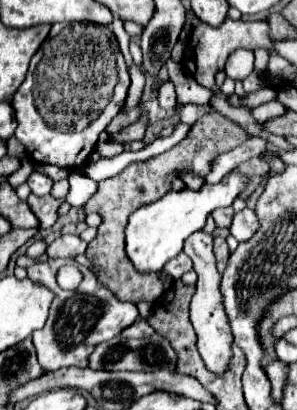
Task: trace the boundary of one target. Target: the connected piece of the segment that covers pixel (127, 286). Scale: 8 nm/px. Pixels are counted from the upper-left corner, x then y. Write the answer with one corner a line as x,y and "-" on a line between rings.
208,112
190,128
188,136
180,144
176,144
172,150
148,162
130,164
118,176
108,178
98,184
98,192
88,200
88,204
84,206
84,212
100,214
102,223
97,228
96,237
88,244
85,255
100,268
96,274
106,284
106,288
110,288
120,300
130,300
134,304
138,304
140,300
156,302
164,294
164,274
138,272
124,252
124,224
128,222
128,216
136,208
150,204
162,198
168,190
172,190
170,182
178,176
178,170
188,168
200,176
206,176
210,170
210,162
216,154
228,152
246,140
248,136
244,136
242,128
236,128
236,124
224,120
224,116
220,116
218,112

